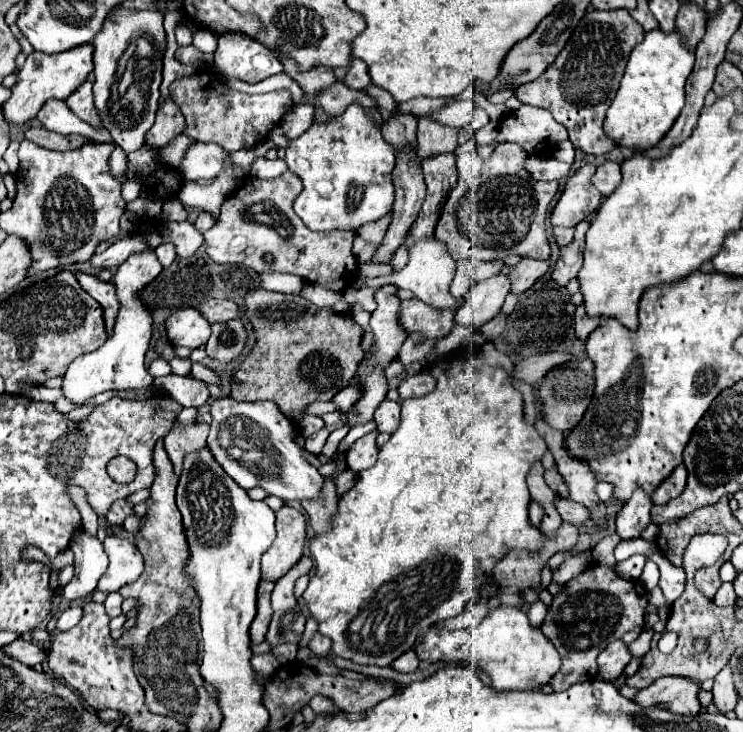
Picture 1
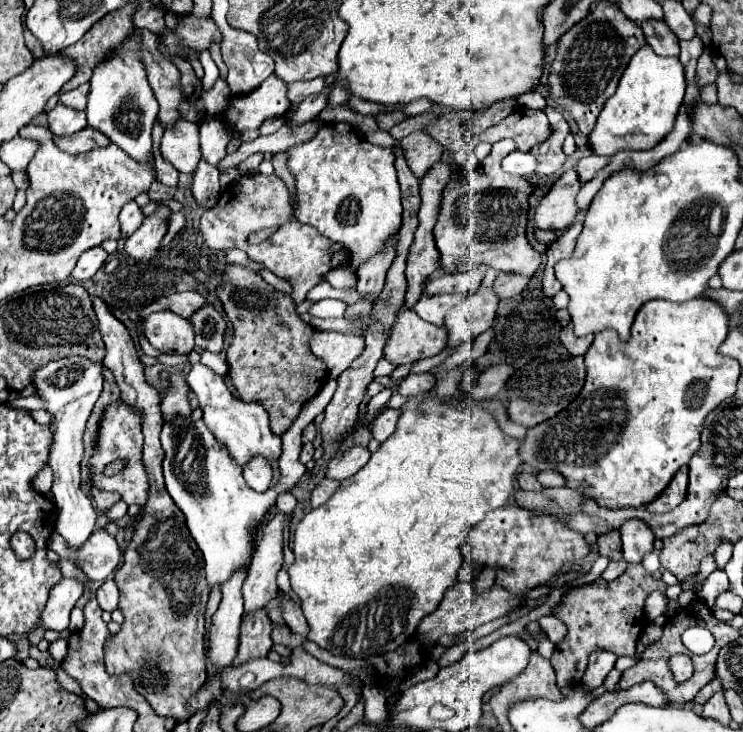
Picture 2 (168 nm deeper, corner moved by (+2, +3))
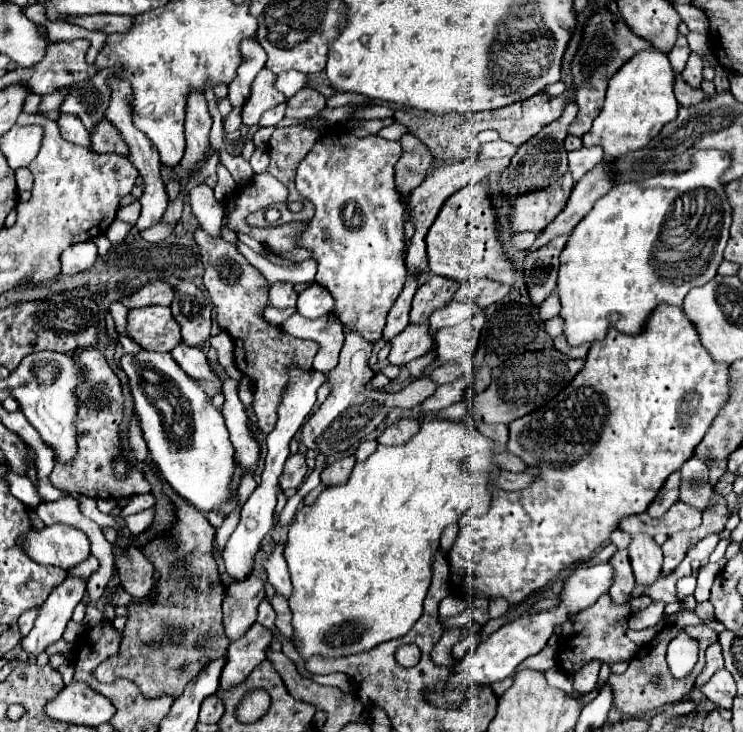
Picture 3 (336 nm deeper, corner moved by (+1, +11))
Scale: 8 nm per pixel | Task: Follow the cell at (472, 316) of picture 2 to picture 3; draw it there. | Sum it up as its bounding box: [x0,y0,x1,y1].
[435,314,485,365]

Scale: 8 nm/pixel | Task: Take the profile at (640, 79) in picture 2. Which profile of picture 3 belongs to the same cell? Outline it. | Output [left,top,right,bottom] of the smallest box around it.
[583,50,677,156]

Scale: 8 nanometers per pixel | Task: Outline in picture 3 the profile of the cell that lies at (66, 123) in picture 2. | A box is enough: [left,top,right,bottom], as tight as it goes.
[57,114,93,150]

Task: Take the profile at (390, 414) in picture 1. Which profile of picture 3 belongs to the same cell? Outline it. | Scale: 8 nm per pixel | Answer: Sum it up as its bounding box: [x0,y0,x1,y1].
[379,420,419,446]

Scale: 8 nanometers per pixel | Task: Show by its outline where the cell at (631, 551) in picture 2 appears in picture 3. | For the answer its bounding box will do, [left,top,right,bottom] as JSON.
[629,534,663,586]

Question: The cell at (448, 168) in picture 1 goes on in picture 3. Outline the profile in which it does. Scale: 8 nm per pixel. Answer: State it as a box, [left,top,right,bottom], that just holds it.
[383,276,417,342]

